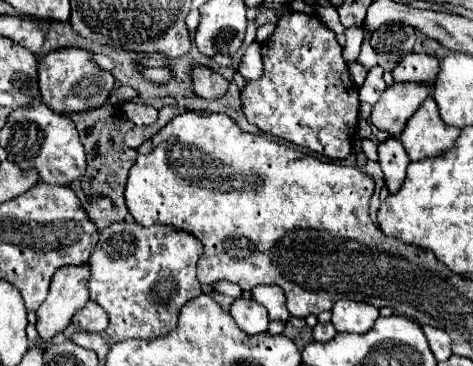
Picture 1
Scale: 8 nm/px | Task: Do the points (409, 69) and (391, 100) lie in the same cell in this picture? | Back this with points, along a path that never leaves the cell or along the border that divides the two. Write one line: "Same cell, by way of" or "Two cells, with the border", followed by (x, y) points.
Two cells, with the border (395, 83), (405, 84), (411, 82), (415, 85), (429, 86), (429, 89), (432, 90)

